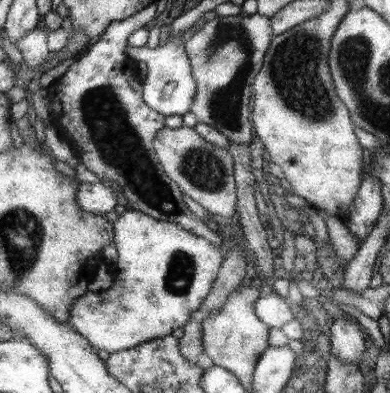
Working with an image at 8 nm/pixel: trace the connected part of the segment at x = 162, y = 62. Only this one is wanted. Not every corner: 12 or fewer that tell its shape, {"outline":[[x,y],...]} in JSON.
{"outline":[[184,44],[130,48],[146,64],[143,102],[182,117],[196,93]]}

